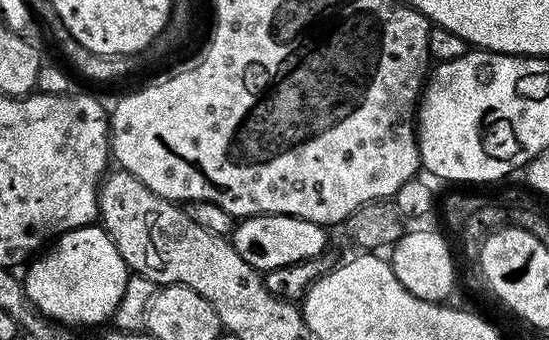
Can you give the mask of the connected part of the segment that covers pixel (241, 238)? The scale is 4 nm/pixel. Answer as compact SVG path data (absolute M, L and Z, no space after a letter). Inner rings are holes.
M269 214L268 216L248 216L236 223L229 239L235 245L237 254L249 262L259 272L266 274L281 266L300 264L303 260L314 260L322 257L327 248L328 229L321 224L314 224L305 218Z

